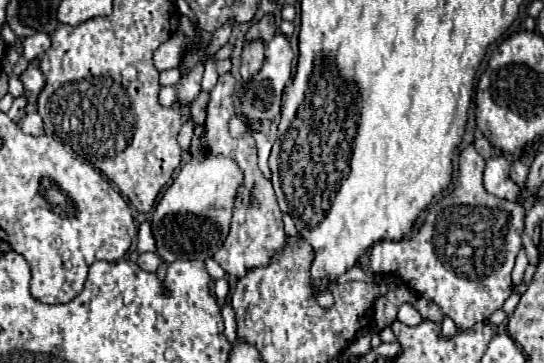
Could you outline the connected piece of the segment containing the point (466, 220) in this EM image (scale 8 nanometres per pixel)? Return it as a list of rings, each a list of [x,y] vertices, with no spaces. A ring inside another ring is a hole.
[[[468,145],[460,153],[460,175],[454,191],[428,209],[426,221],[422,223],[418,233],[404,241],[378,241],[368,253],[368,269],[372,273],[384,271],[384,273],[400,275],[404,283],[412,291],[416,291],[416,295],[440,305],[444,315],[450,317],[462,331],[474,327],[476,321],[488,319],[512,295],[510,273],[512,273],[516,255],[522,247],[524,207],[514,201],[498,199],[484,189],[484,183],[482,183],[484,165],[486,161],[482,159],[482,155],[472,145]]]

